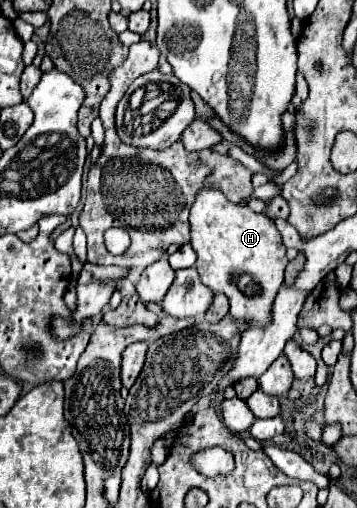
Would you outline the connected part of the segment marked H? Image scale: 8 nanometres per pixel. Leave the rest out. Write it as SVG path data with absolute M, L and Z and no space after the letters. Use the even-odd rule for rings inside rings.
M202 189L190 211L190 225L190 245L198 253L196 269L202 283L230 299L230 315L236 321L268 325L272 301L284 283L284 269L288 265L286 247L274 221L264 213L230 203L218 189ZM246 279L252 283L240 283Z

